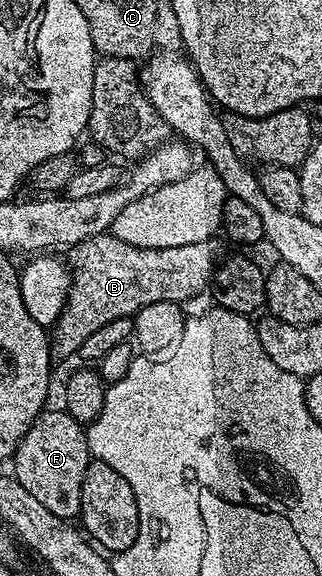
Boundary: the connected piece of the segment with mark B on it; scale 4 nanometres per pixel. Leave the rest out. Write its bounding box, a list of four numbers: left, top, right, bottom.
[50,235,220,360]

